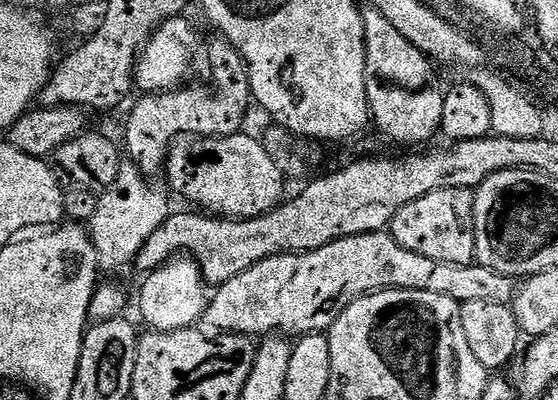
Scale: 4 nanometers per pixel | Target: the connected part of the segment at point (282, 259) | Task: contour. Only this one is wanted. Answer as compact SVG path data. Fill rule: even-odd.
M371 232L370 234L362 234L361 236L347 236L341 240L330 242L321 248L315 248L309 252L286 252L279 256L271 256L262 262L258 262L254 266L250 266L250 270L246 270L241 276L230 278L230 282L219 285L211 293L208 308L204 311L203 323L209 324L212 328L217 328L217 333L243 333L251 338L264 338L272 333L289 334L293 332L293 337L310 336L313 334L327 333L333 322L343 314L343 312L352 305L353 302L359 300L360 297L368 295L369 292L383 292L386 288L405 288L406 290L426 290L430 294L446 294L446 298L454 298L460 305L466 302L498 302L499 304L511 305L512 297L516 295L518 284L513 277L503 276L494 270L490 270L486 266L475 262L470 264L451 264L450 262L438 262L434 258L426 258L426 254L414 254L414 250L406 250L406 246L398 246L398 242L394 242L394 238L387 232Z

